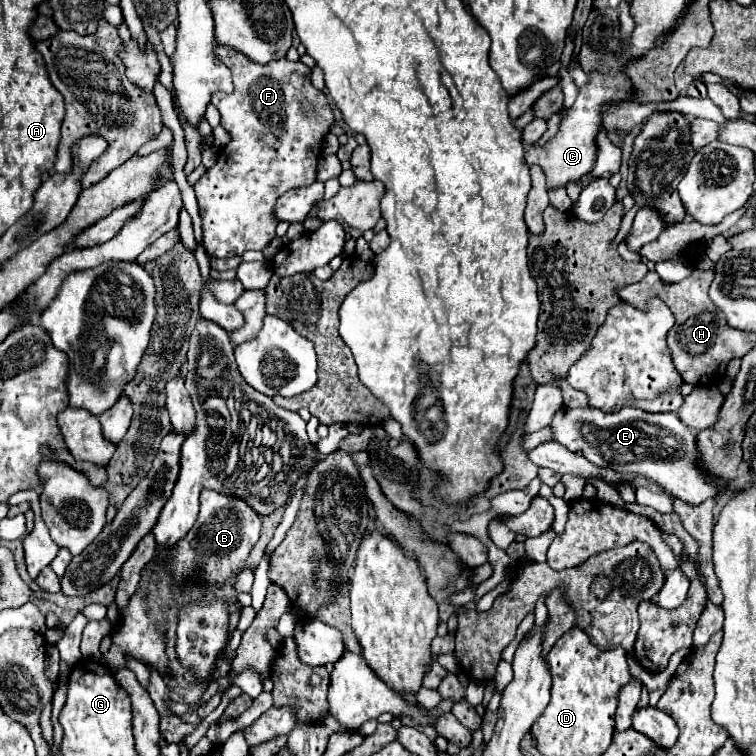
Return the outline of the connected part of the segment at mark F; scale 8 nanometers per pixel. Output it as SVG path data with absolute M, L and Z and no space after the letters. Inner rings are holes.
M217 45L217 57L231 69L233 73L233 95L213 95L213 105L221 113L221 125L231 135L231 141L219 151L217 163L205 171L205 175L193 185L195 197L199 203L199 215L203 223L203 241L205 249L213 257L235 257L245 251L263 251L269 241L275 237L277 219L273 219L273 203L287 191L307 187L317 179L317 161L321 155L323 139L333 125L333 111L323 91L313 89L309 81L311 69L301 61L291 63L287 59L279 59L267 65L259 65L251 61L241 51ZM295 81L301 81L301 89L295 89ZM307 97L311 101L301 101Z

